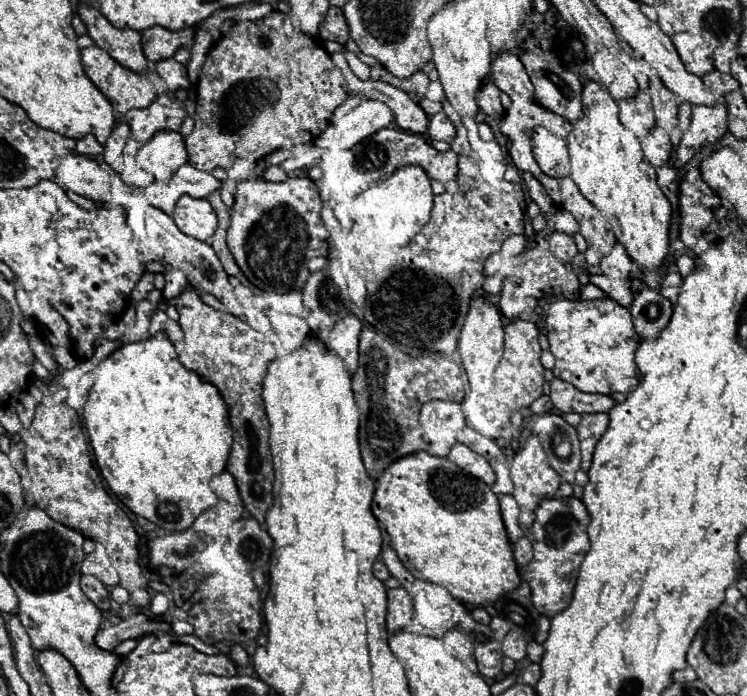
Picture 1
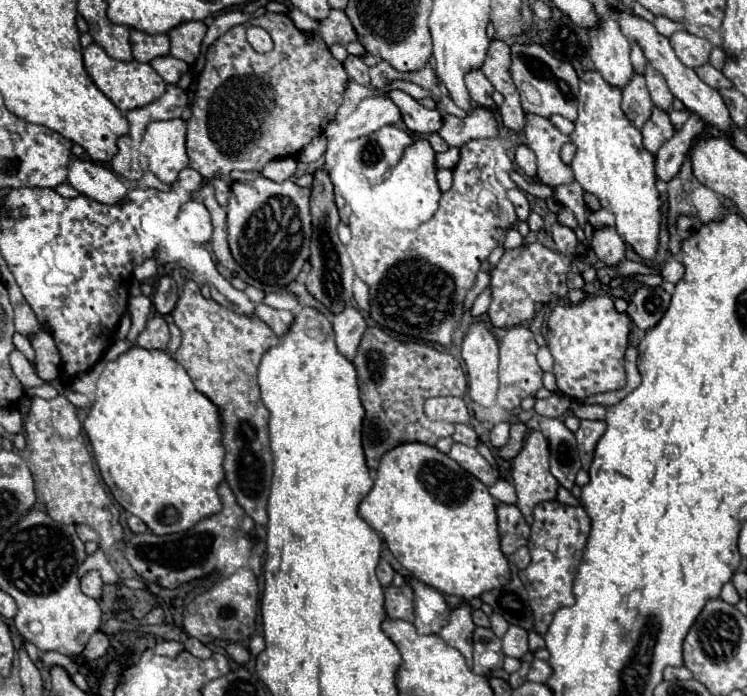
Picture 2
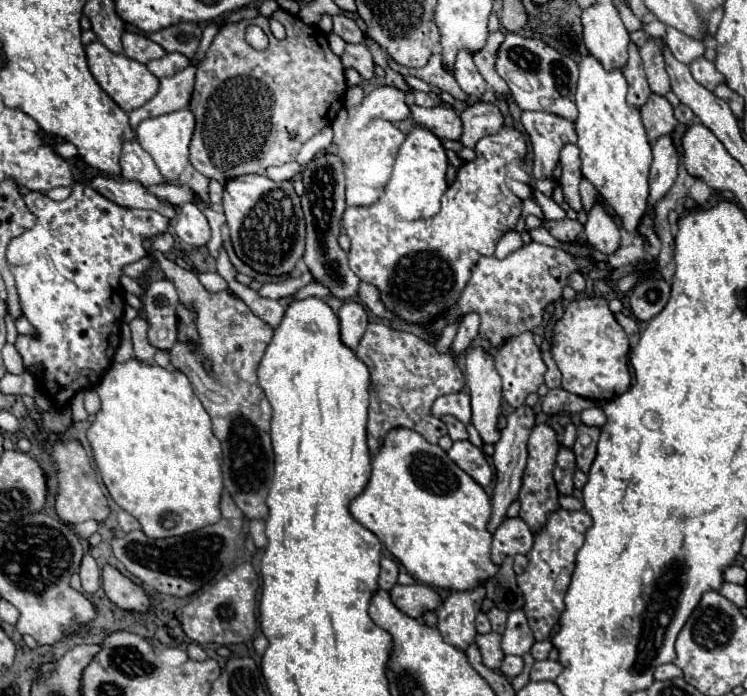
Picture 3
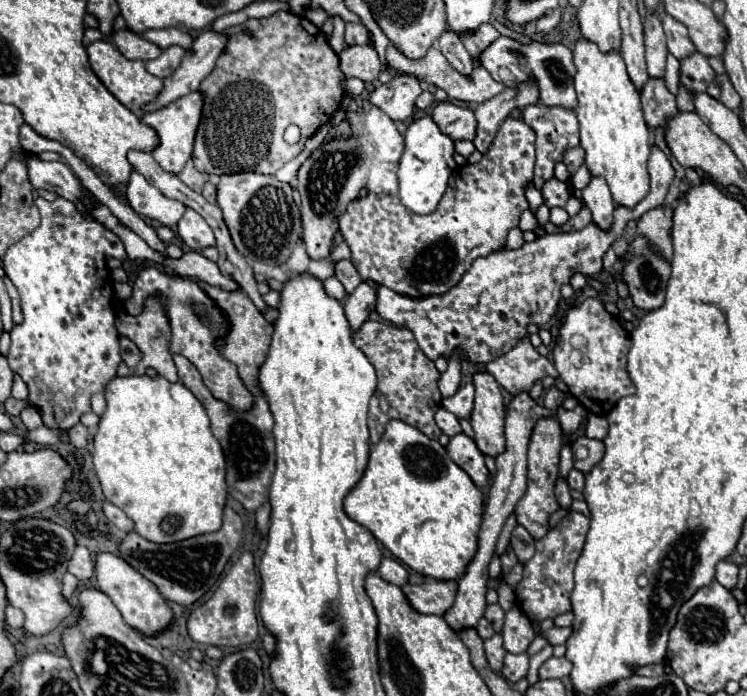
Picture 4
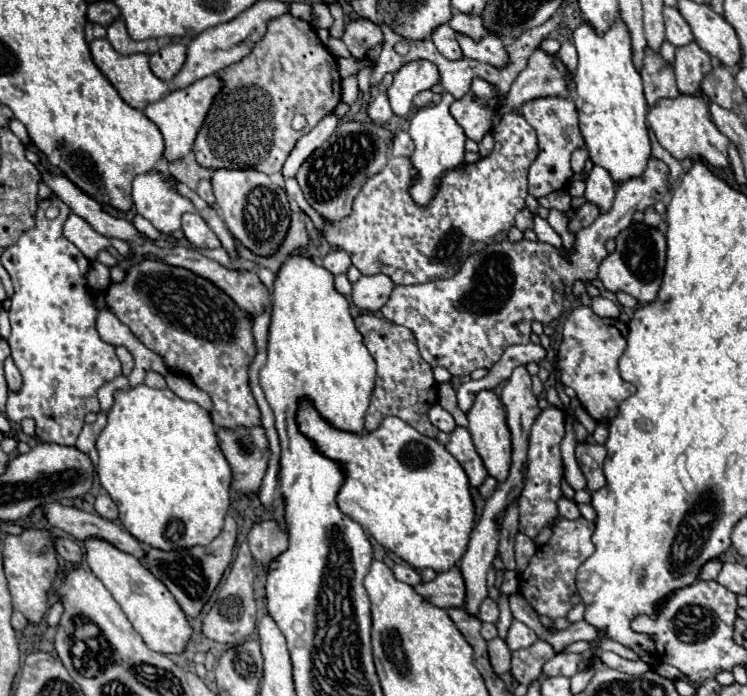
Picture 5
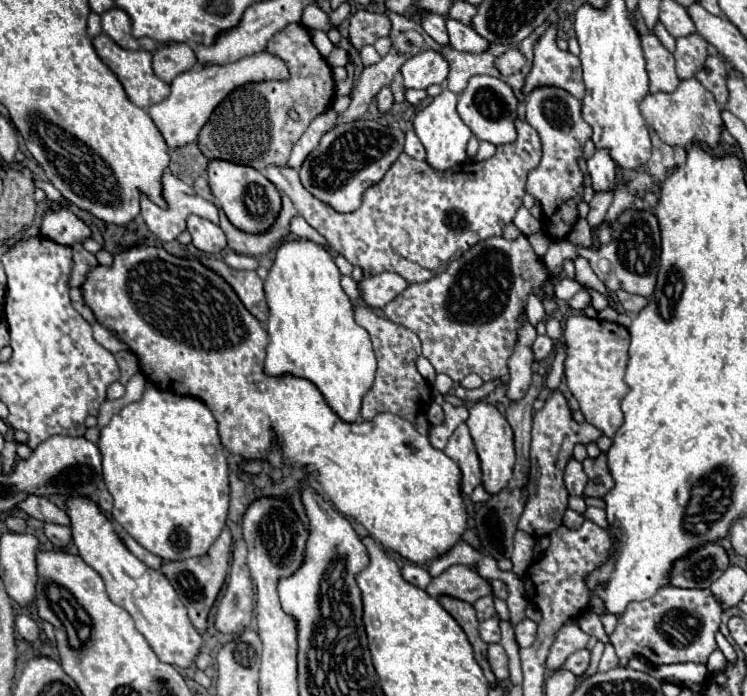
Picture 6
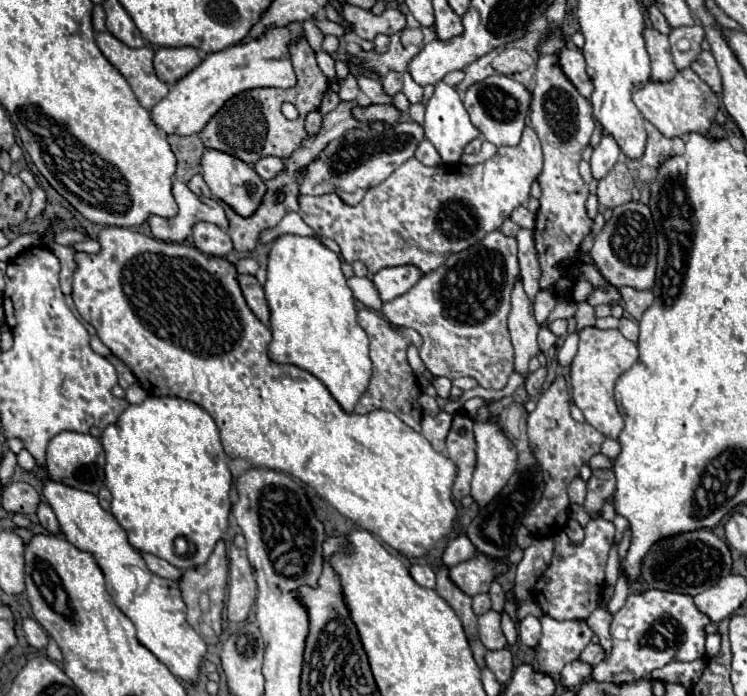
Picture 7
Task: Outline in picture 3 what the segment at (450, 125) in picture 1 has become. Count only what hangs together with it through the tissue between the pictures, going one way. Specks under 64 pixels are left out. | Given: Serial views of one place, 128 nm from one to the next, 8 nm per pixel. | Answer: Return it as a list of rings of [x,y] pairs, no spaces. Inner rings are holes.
[[[478,102],[470,108],[466,108],[460,114],[460,118],[464,124],[464,134],[462,134],[460,142],[466,148],[476,148],[476,142],[480,138],[496,134],[504,124],[504,116],[498,110],[498,106],[496,104],[484,104],[484,102]]]

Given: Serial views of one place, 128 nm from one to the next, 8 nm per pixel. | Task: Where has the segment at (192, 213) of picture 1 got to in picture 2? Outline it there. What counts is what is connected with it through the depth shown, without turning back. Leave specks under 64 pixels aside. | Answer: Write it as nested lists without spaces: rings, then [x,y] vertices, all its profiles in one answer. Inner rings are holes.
[[[186,202],[180,208],[178,220],[176,220],[176,230],[182,238],[196,242],[196,244],[206,244],[212,238],[212,222],[210,222],[210,212],[202,202]]]

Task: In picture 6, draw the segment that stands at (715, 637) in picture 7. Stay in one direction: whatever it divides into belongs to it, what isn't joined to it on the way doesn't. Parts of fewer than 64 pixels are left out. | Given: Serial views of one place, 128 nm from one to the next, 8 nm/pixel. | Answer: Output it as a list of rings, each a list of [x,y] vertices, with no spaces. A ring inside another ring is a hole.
[[[714,650],[714,652],[710,654],[706,666],[708,666],[708,672],[710,672],[710,674],[718,674],[718,672],[722,672],[724,666],[726,666],[726,658],[724,658],[724,654],[722,654],[720,650]]]

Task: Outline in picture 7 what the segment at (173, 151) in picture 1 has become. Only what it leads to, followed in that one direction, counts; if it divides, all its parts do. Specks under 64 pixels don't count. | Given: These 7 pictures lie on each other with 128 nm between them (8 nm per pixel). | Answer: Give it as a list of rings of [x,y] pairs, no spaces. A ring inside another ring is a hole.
[[[292,22],[286,26],[270,26],[258,38],[208,54],[188,76],[184,76],[174,86],[170,86],[168,96],[150,110],[152,120],[166,134],[190,136],[190,134],[198,134],[232,96],[244,90],[270,88],[270,86],[292,88],[296,84],[296,74],[292,68],[292,60],[288,56],[288,48],[302,38],[304,38],[302,24]]]

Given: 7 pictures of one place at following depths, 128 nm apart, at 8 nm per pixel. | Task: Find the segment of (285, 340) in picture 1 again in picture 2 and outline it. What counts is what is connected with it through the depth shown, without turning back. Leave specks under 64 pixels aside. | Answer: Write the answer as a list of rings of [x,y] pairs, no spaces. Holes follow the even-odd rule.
[[[262,302],[256,304],[256,316],[260,320],[264,320],[274,330],[276,336],[282,336],[288,330],[290,322],[294,320],[292,312],[288,312],[288,310],[276,310],[276,308],[270,308],[270,306],[262,304]]]

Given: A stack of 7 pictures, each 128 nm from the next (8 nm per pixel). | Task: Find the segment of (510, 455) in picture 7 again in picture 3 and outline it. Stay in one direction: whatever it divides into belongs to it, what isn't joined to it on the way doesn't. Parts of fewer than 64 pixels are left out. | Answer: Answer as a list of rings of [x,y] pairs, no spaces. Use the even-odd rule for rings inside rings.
[[[482,348],[466,352],[466,382],[472,398],[472,424],[484,444],[496,444],[500,438],[498,418],[502,414],[502,382],[494,368],[492,356],[488,356]]]

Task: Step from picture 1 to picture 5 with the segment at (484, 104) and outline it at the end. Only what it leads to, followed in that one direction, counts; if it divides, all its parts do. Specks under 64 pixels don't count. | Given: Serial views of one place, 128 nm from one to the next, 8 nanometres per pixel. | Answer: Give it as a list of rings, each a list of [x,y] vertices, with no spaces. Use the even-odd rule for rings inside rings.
[[[448,24],[438,26],[438,28],[432,32],[430,40],[434,42],[434,46],[436,46],[446,58],[450,58],[450,60],[462,58],[460,46],[458,46],[458,42],[456,42],[456,38],[454,38],[454,30],[452,30]]]

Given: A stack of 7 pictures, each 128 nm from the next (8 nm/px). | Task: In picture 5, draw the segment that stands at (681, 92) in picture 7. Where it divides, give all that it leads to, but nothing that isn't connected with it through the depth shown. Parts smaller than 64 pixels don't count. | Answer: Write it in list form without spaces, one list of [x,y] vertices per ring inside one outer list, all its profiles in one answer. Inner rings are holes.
[[[702,90],[696,94],[680,94],[678,98],[664,98],[648,110],[648,126],[656,134],[658,142],[678,160],[684,158],[704,158],[712,166],[728,166],[728,138],[718,130],[710,116],[710,102],[704,98]]]

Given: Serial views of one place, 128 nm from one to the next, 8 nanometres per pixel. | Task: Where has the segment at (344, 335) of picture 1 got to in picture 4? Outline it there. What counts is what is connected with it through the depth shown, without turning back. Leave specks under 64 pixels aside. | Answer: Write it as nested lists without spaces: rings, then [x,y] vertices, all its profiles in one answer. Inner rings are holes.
[[[366,280],[360,282],[352,294],[348,294],[344,310],[346,310],[346,318],[352,326],[352,330],[358,330],[360,324],[364,320],[368,320],[368,314],[376,308],[376,296],[378,296],[376,286],[372,286]]]

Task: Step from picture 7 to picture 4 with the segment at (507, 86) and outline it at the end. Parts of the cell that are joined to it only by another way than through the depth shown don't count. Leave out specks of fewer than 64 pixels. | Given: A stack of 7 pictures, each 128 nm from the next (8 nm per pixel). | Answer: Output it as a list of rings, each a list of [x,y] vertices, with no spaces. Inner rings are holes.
[[[438,102],[432,110],[432,116],[440,130],[452,140],[474,140],[476,118],[472,108],[462,108],[452,102]]]

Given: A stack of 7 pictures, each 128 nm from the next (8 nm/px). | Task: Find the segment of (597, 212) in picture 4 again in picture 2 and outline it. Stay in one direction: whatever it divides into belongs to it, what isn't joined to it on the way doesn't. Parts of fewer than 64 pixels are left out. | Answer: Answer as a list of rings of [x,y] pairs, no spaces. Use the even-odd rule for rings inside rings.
[[[596,228],[592,232],[590,248],[594,250],[594,254],[604,264],[614,266],[614,264],[618,264],[618,262],[624,260],[626,242],[620,238],[620,234],[616,232],[616,228]]]

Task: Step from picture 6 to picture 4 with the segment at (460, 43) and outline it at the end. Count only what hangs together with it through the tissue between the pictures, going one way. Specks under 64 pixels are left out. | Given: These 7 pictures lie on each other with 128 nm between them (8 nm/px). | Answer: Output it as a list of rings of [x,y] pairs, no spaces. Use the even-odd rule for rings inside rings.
[[[500,36],[496,38],[482,54],[480,64],[490,72],[494,80],[500,82],[500,68],[506,68],[512,72],[516,82],[524,82],[530,74],[534,74],[538,86],[540,86],[540,102],[546,106],[564,106],[564,108],[576,108],[576,92],[574,92],[574,74],[576,66],[572,62],[572,50],[562,44],[520,44],[512,38]]]

